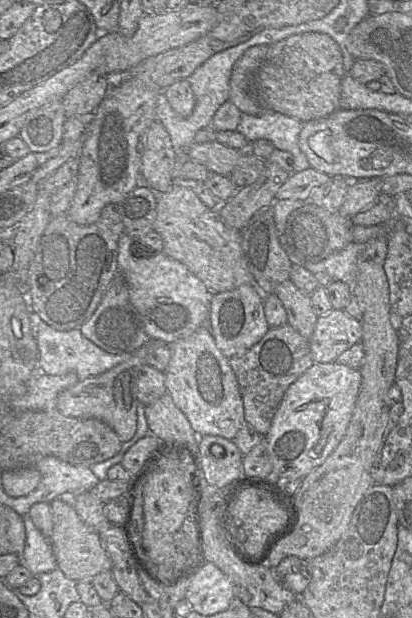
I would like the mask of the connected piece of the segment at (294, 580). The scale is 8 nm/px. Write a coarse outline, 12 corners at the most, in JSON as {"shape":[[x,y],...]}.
{"shape":[[287,556],[270,569],[297,596],[311,580],[308,560]]}

